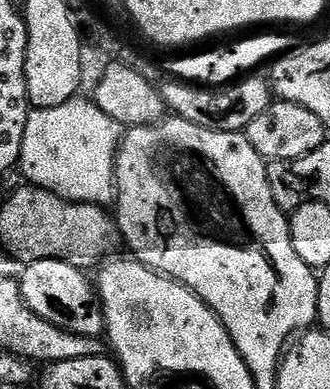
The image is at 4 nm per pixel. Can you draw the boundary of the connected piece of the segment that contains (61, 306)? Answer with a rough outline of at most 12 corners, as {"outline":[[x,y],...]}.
{"outline":[[34,260],[23,300],[53,326],[85,338],[107,323],[96,285],[64,260]]}

